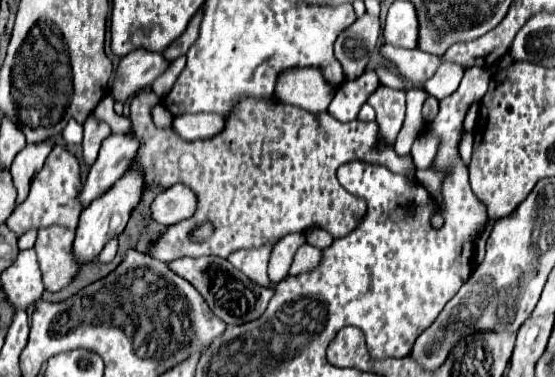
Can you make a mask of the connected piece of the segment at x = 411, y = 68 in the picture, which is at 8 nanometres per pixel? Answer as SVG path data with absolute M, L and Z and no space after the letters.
M385 44L381 48L381 54L389 58L413 86L423 86L425 80L429 80L439 66L437 56L425 54L421 50L405 50L405 48Z

